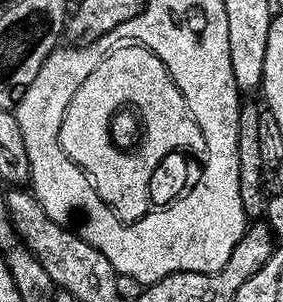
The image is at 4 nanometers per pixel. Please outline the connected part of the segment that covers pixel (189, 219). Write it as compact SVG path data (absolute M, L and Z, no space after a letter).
M59 46L51 52L49 58L40 66L40 74L32 78L32 86L22 93L20 107L16 115L21 122L20 134L24 134L24 146L28 149L28 162L30 163L29 187L34 196L44 206L44 214L52 218L57 224L69 226L78 233L84 242L96 246L104 258L108 258L111 269L130 280L135 280L138 286L154 284L160 278L177 272L218 272L228 262L236 242L246 233L248 217L244 206L240 202L240 196L222 196L222 208L182 208L178 216L174 216L174 203L170 202L162 209L151 210L133 224L124 224L114 216L114 211L96 194L96 190L88 186L88 177L82 169L77 168L66 157L64 150L58 141L60 126L64 122L67 97L62 96L62 72L66 74L66 80L71 89L78 88L82 84L82 60L78 64L70 64L74 60L74 46L70 46L70 56L66 56L66 46Z

